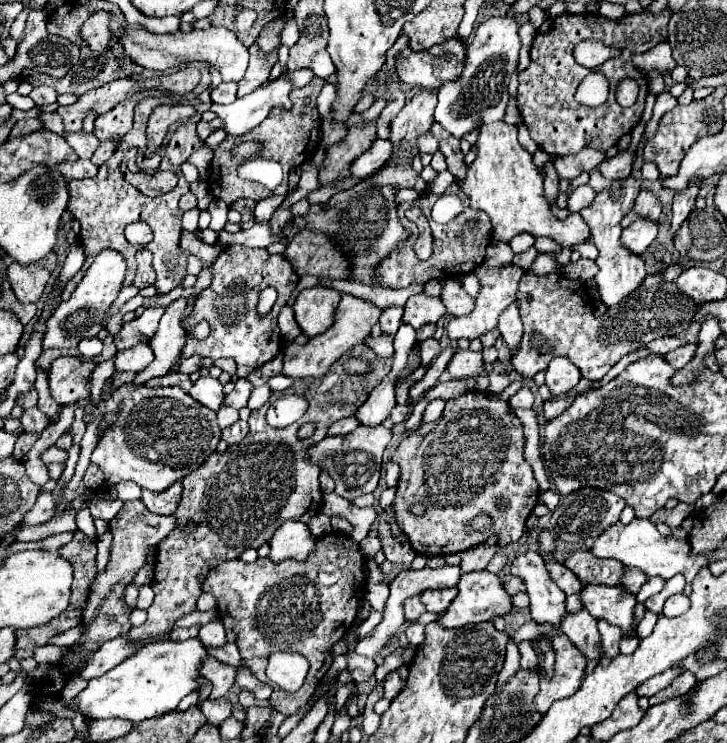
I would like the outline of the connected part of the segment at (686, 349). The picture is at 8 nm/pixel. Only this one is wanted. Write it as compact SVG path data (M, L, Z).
M685 343L685 345L677 347L675 351L667 353L667 355L665 355L665 359L671 363L671 367L673 367L673 369L679 369L679 367L683 367L687 361L691 361L691 359L693 359L695 349L697 349L697 345L695 345L695 343Z

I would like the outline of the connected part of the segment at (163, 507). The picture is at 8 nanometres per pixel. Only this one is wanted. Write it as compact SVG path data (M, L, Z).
M181 481L173 483L169 489L165 489L165 491L161 491L161 493L143 489L143 503L147 505L147 509L149 509L151 513L171 515L171 513L175 513L177 505L179 505L179 501L181 501L181 493L183 493L183 483L181 483Z

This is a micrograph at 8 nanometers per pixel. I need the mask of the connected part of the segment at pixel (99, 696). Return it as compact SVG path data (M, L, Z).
M199 637L187 639L183 643L161 641L159 645L147 645L105 675L91 679L89 685L73 699L73 703L87 719L143 721L155 715L163 715L173 711L185 695L199 689L195 683L199 677L197 663L205 655L207 651Z

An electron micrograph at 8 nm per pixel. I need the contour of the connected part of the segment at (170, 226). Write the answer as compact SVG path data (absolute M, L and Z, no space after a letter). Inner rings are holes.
M115 153L105 165L99 167L99 173L95 177L89 179L79 179L79 181L69 181L69 211L73 215L73 219L77 219L81 223L81 233L79 233L79 245L83 247L85 253L85 263L83 263L83 271L87 271L87 267L93 263L95 255L105 249L117 249L119 253L123 253L123 257L129 261L129 271L131 271L131 261L133 261L133 245L129 241L125 241L125 227L133 221L143 221L151 227L155 239L147 245L147 249L153 253L153 267L157 273L157 281L155 287L159 293L167 293L173 287L177 287L181 283L181 279L185 277L185 265L187 259L181 257L179 253L179 237L181 237L181 215L183 211L179 209L179 197L185 195L189 191L189 183L185 181L185 177L181 173L179 175L179 183L173 191L159 195L159 197L147 197L143 195L139 189L135 189L133 185L129 185L123 175L121 175L121 157ZM165 257L173 257L175 259L175 267L169 269L167 263L163 261Z

